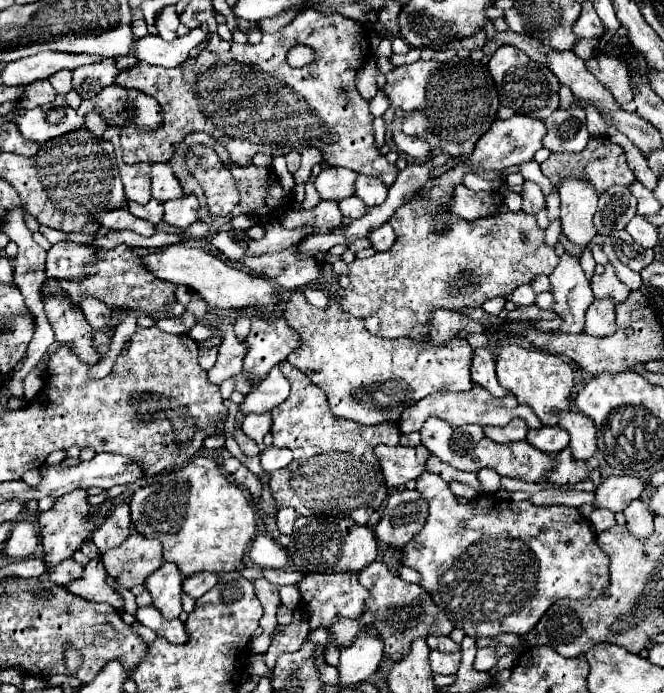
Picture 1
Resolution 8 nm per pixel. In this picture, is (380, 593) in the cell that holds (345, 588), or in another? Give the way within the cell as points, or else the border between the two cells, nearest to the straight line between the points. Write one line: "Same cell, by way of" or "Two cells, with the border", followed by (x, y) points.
Two cells, with the border (336, 646), (332, 627), (339, 620), (358, 620), (361, 618), (365, 611), (367, 598), (370, 598), (369, 590), (359, 582), (358, 573)

